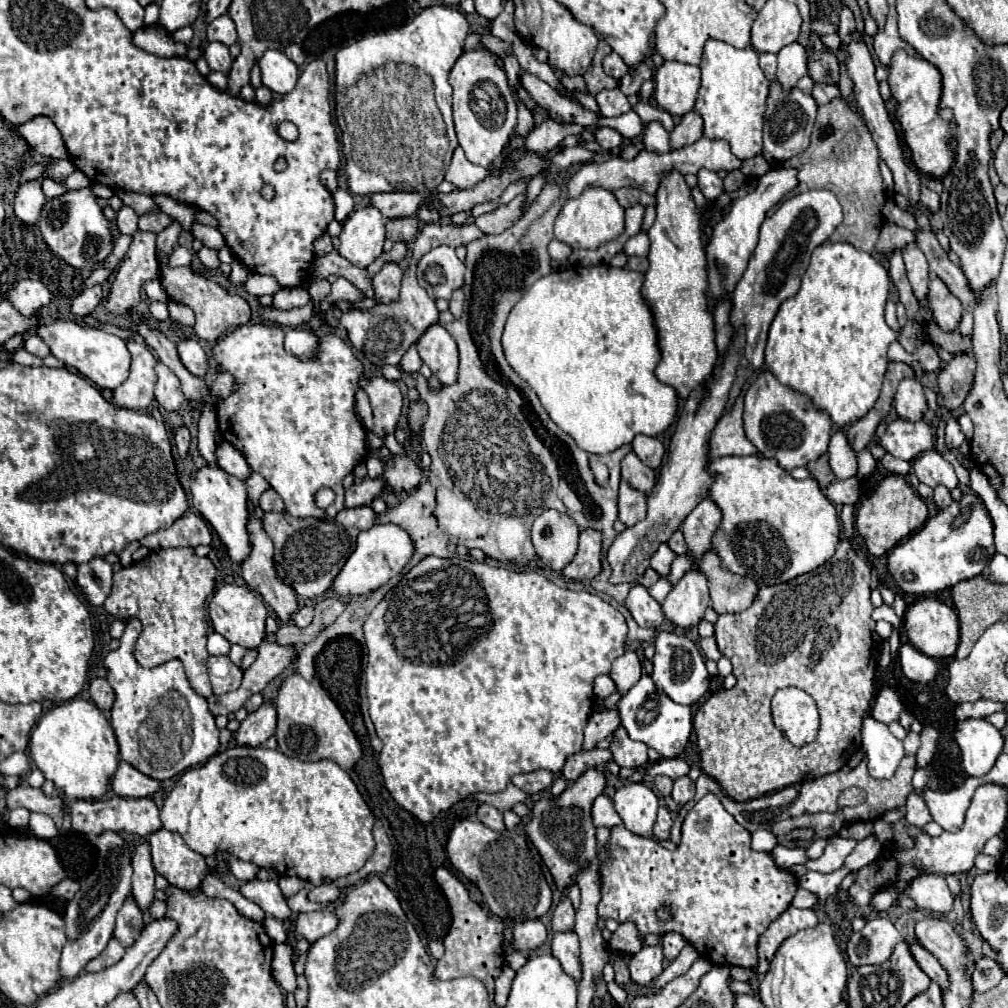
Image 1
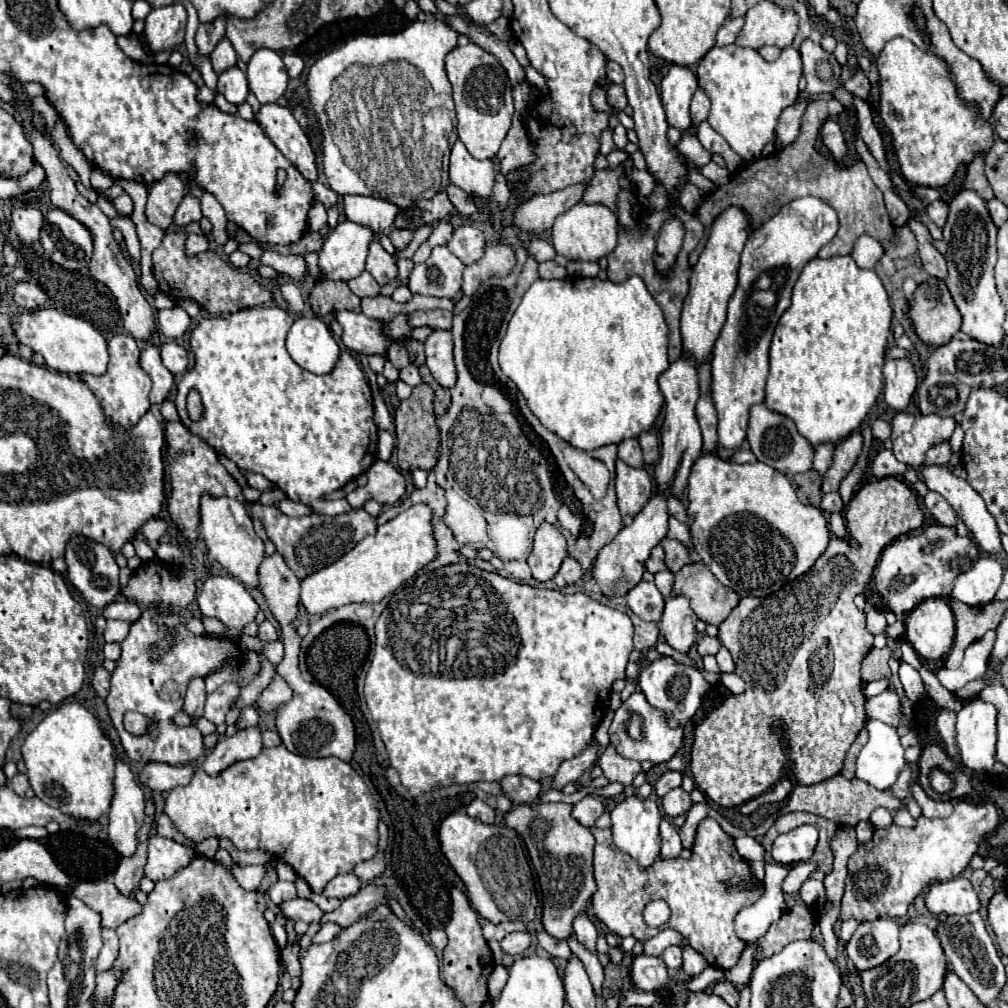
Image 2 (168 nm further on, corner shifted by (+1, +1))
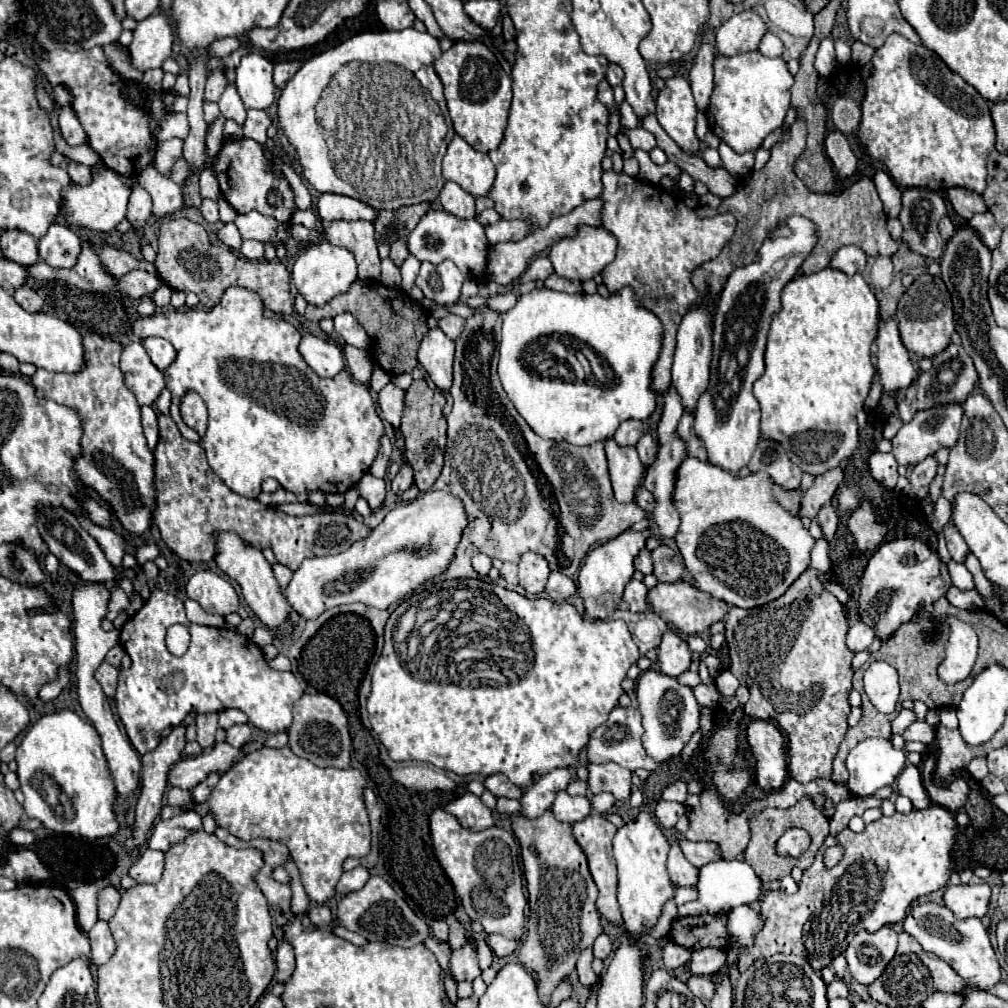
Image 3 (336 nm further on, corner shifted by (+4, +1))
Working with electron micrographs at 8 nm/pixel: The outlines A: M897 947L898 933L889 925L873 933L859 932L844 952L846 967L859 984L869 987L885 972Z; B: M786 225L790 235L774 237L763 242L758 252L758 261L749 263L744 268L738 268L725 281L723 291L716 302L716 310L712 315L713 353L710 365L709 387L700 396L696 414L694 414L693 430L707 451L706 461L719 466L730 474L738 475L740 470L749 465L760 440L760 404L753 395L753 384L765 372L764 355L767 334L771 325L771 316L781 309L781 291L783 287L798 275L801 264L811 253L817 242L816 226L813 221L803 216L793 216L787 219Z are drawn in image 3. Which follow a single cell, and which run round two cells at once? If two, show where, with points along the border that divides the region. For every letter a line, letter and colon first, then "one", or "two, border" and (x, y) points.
A: one
B: one

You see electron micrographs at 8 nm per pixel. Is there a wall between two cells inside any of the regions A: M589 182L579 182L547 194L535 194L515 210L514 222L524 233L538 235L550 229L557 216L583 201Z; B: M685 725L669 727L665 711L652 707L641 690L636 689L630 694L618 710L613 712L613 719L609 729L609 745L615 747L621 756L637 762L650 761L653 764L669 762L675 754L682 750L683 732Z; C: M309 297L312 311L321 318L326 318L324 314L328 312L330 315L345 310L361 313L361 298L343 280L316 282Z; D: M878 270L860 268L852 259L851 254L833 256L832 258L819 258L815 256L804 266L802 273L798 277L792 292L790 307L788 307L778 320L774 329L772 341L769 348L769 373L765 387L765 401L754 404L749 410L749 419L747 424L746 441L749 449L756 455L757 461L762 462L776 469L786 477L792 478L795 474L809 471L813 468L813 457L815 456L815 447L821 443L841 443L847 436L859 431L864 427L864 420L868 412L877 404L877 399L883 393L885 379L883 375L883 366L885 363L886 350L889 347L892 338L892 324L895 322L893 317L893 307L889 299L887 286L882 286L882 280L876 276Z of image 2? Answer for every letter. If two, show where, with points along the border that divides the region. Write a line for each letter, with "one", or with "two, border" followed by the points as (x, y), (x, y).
A: one
B: one
C: one
D: two, border (765, 401), (771, 409), (789, 418), (795, 424), (797, 431), (814, 447)

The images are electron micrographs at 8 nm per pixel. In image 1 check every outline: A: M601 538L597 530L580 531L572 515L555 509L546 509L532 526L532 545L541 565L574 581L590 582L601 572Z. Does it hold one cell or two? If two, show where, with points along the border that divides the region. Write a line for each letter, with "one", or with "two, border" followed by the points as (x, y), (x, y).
A: two, border (580, 531), (577, 537), (576, 552), (562, 571)

